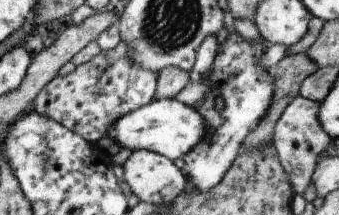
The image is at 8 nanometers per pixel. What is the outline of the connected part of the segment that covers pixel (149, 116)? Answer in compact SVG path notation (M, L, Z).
M161 98L153 99L147 105L123 115L115 123L111 123L105 135L113 139L119 147L132 151L147 150L160 153L174 161L189 153L197 143L201 143L207 133L205 133L205 119L197 109L175 98Z

